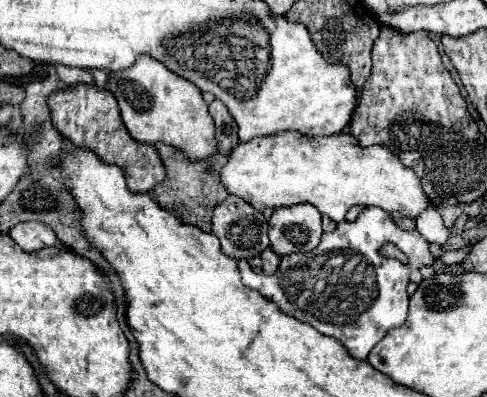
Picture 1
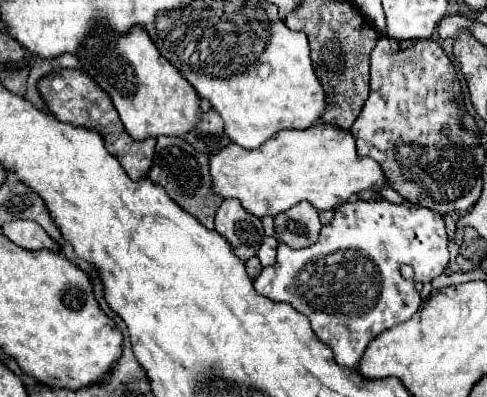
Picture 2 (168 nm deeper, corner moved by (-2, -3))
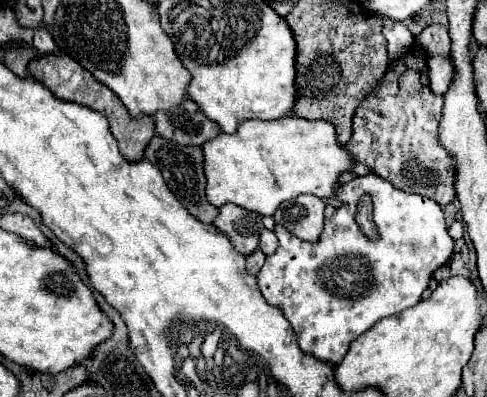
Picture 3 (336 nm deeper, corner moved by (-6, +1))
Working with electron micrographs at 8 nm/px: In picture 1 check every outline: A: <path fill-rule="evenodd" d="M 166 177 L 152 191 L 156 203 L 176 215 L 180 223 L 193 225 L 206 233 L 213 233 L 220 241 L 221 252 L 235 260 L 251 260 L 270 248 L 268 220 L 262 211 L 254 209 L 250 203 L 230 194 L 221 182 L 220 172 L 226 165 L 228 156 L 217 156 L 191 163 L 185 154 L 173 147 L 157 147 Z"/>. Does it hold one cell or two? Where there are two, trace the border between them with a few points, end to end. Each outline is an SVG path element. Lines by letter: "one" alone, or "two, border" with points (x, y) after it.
A: two, border (229, 193), (212, 210), (210, 232)

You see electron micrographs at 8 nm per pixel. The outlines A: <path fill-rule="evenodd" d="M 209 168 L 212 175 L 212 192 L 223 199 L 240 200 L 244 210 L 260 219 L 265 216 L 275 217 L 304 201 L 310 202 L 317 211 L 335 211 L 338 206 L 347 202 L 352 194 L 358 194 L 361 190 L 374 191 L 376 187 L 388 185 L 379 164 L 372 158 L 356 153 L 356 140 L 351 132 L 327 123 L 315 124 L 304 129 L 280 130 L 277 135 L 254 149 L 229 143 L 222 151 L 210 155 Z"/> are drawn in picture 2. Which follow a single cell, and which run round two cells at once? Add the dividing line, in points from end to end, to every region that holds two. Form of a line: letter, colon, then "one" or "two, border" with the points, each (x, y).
A: one

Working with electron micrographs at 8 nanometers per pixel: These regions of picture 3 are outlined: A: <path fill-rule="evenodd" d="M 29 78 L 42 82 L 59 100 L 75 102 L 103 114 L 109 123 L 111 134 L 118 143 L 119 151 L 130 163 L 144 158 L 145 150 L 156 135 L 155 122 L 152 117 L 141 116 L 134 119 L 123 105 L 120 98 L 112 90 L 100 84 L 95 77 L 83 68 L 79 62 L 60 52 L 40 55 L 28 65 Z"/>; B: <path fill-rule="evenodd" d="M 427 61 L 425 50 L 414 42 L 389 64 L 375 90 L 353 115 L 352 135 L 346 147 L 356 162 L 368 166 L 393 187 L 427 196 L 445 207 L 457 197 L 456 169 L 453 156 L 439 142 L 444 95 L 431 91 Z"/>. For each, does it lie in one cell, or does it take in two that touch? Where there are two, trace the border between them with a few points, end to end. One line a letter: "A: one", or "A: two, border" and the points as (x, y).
A: one
B: one

